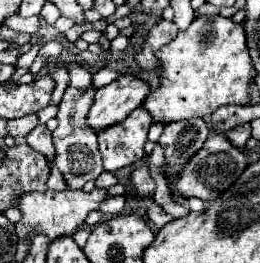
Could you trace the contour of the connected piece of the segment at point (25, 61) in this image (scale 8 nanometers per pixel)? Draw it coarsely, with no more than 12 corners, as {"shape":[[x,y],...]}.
{"shape":[[42,42],[32,44],[32,50],[20,56],[16,66],[30,68],[38,50],[44,46]]}

